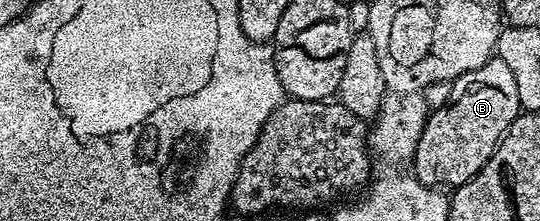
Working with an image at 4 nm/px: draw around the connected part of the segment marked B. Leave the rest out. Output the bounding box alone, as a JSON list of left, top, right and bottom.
[411,58,521,190]

